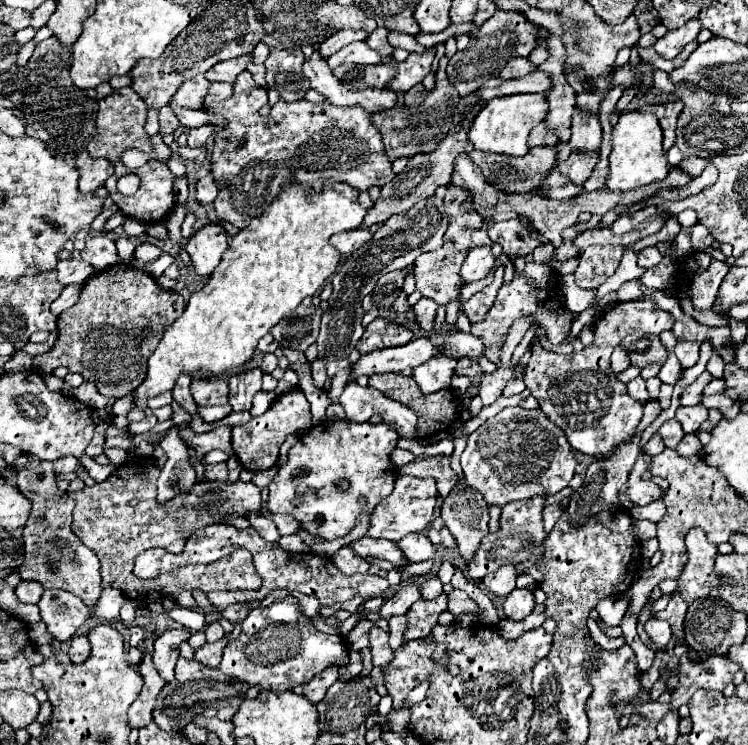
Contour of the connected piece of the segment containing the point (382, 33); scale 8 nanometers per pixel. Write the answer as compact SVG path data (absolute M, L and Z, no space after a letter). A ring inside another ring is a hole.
M377 28L373 34L369 34L369 38L365 40L369 48L373 48L375 52L379 52L383 58L389 58L393 54L393 48L391 44L387 42L387 36L389 36L389 30L385 28Z

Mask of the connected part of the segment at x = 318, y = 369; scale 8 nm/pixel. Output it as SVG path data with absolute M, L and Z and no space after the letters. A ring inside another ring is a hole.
M319 358L313 360L311 362L311 374L313 374L313 384L317 388L323 388L323 384L327 380L327 366L325 366L325 362L319 360Z

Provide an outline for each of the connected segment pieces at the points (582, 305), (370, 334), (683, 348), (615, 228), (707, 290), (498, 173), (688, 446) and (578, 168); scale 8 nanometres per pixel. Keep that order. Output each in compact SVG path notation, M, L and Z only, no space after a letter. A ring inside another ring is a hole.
M573 274L561 276L559 288L561 288L563 296L567 298L567 302L565 302L567 310L571 310L571 312L583 312L583 310L587 310L591 306L593 298L595 298L595 290L583 290L583 288L579 288L575 284Z
M373 320L367 328L363 338L357 344L359 352L373 352L379 348L389 348L389 346L403 346L413 338L413 332L405 326L399 326L395 322L387 320Z
M677 342L674 352L682 368L690 368L697 363L700 345L699 342Z
M635 214L631 216L619 216L613 224L611 224L611 232L613 234L625 234L629 230L635 228Z
M713 260L709 270L691 282L691 300L693 300L693 308L697 312L711 310L711 306L717 298L719 284L723 282L723 276L727 272L729 272L729 266L725 262Z
M547 146L529 148L529 152L519 158L505 154L487 154L481 150L473 150L469 156L481 168L485 180L503 192L535 192L541 186L541 180L549 174L549 170L555 164L555 148Z
M685 434L681 438L681 442L677 444L677 452L681 456L691 456L691 454L699 454L701 452L701 442L697 438L697 434Z
M569 156L569 160L557 168L575 186L583 186L583 182L593 174L593 168L597 162L599 162L599 156Z

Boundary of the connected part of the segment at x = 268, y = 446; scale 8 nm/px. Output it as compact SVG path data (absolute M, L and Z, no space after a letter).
M299 388L285 392L269 406L269 410L265 414L253 416L249 422L233 428L233 438L231 438L233 452L237 454L237 458L245 470L251 470L251 472L269 470L277 464L279 448L285 442L285 438L293 432L303 430L309 424L311 424L311 412L309 412L309 402L307 402L305 394Z

